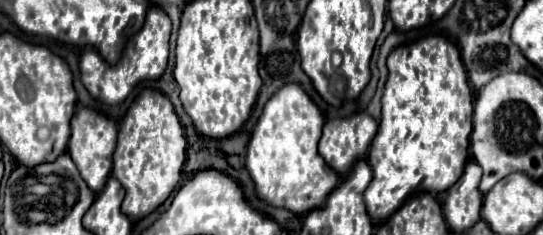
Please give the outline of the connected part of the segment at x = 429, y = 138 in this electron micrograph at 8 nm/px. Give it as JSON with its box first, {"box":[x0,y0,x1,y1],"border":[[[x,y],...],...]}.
{"box":[364,35,472,219],"border":[[[442,35],[424,37],[410,47],[396,47],[388,57],[388,81],[382,95],[382,121],[372,141],[368,163],[372,167],[372,183],[364,199],[372,219],[388,219],[408,197],[422,193],[446,193],[462,175],[468,163],[468,147],[472,133],[472,89],[458,49]]]}

